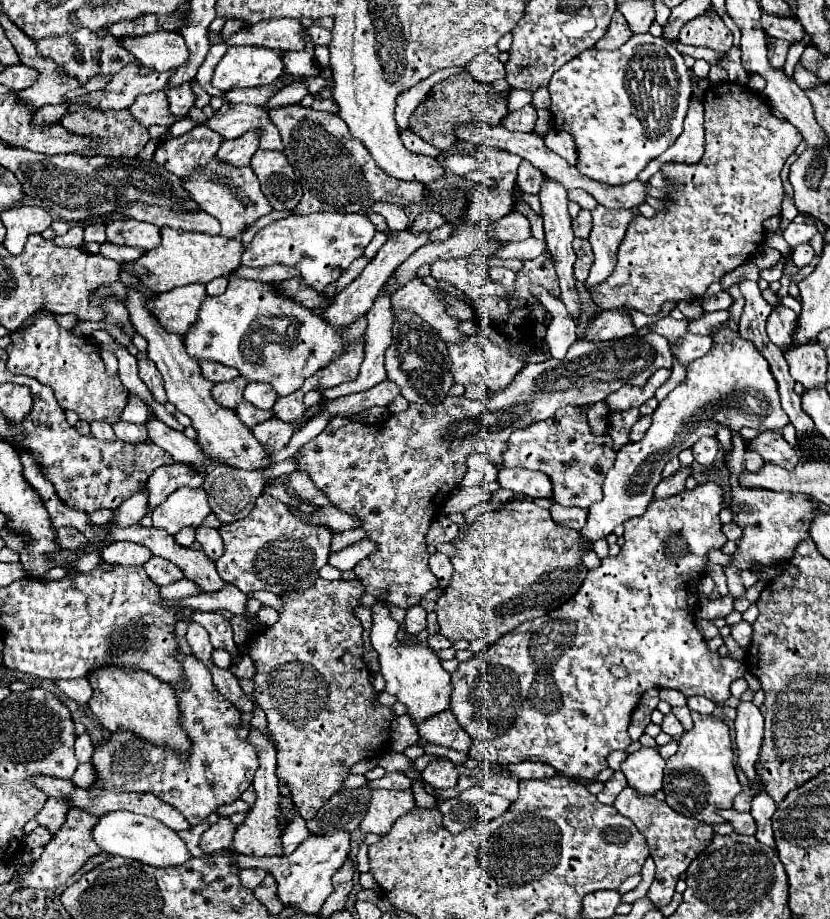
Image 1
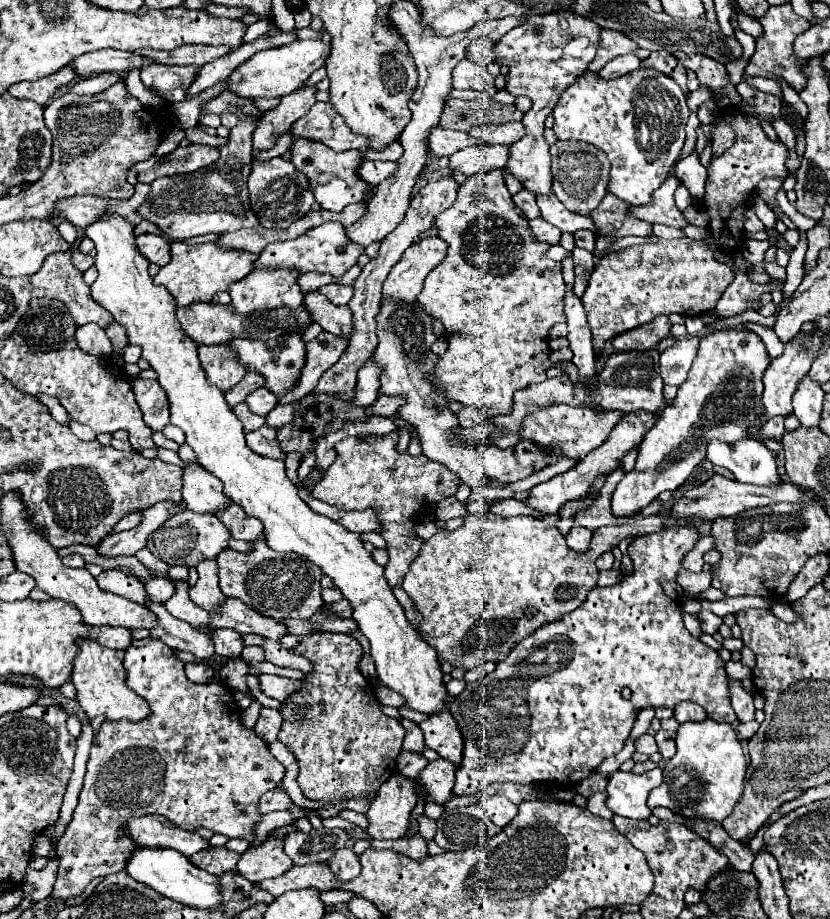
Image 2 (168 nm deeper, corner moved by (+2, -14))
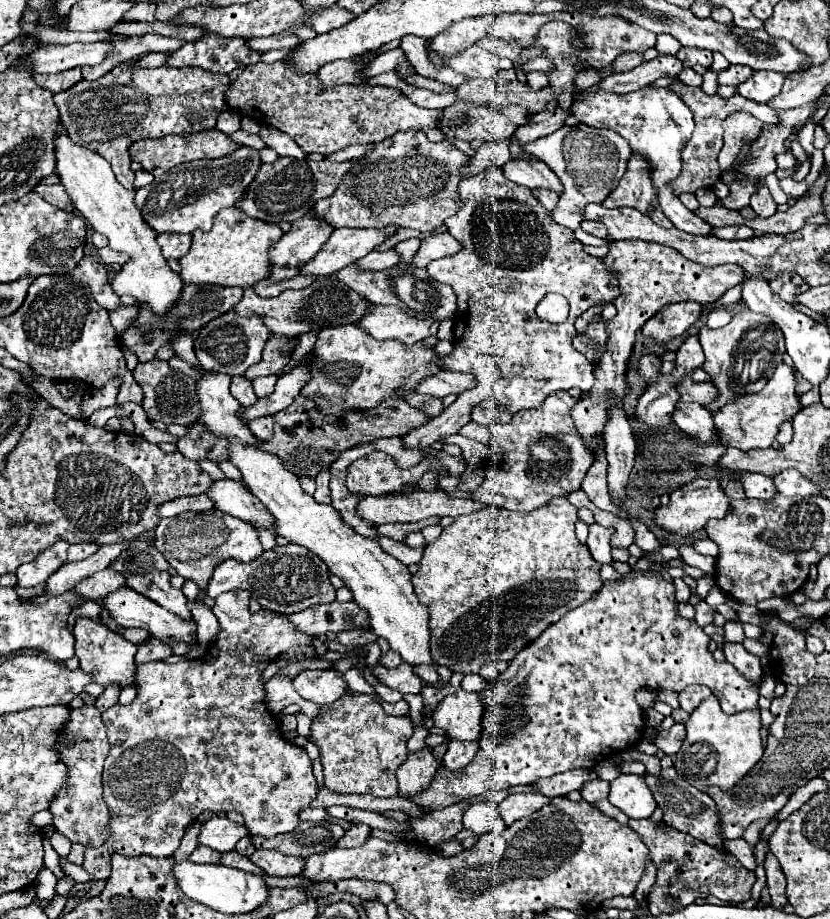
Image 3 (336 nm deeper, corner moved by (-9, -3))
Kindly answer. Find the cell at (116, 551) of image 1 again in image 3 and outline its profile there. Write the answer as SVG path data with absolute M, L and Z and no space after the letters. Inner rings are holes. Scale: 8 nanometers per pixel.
M104 569L102 573L94 573L94 577L84 579L74 587L74 593L86 601L102 601L106 593L112 593L114 589L120 589L124 585L124 577L116 573L114 569Z

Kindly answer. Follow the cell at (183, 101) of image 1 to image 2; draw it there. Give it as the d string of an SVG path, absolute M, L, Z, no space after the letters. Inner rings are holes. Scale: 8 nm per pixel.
M281 32L279 36L275 38L265 38L261 36L259 40L255 42L249 42L249 44L241 44L239 48L235 48L233 52L229 52L227 56L223 58L217 58L213 60L211 64L203 66L197 74L197 78L193 80L193 84L187 88L187 96L185 100L191 100L195 96L199 96L201 92L221 84L223 80L227 80L227 76L239 66L243 64L247 58L251 58L255 52L261 52L265 48L279 48L279 46L285 46L285 44L291 44L295 40L295 34L287 34L287 32Z

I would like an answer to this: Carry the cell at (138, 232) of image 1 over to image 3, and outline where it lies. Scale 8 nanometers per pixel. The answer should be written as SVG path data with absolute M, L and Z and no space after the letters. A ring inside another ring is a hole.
M162 233L158 237L158 245L162 249L164 259L180 259L188 253L192 245L192 235L178 235L178 233Z

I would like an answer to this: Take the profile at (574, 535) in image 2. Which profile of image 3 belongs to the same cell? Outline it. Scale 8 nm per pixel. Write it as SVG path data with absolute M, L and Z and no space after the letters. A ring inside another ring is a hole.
M594 523L590 527L590 535L588 535L588 549L590 549L590 555L594 557L594 561L598 563L612 563L612 555L610 555L610 537L614 535L614 529L606 529L606 527L600 527L598 523Z

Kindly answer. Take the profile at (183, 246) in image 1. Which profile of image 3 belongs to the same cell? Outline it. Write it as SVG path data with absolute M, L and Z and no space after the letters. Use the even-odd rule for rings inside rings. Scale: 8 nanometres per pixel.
M238 207L222 209L218 217L214 217L212 231L196 229L192 233L192 247L180 259L182 271L180 277L184 283L194 285L224 285L224 287L252 287L254 283L266 279L270 275L270 255L268 249L282 237L282 229L278 225L270 225L252 217L246 217Z

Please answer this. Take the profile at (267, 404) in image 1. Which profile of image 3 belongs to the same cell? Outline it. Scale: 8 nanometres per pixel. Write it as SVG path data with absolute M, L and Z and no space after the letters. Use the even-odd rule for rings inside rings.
M268 375L268 377L258 377L252 381L254 385L254 393L258 397L268 397L272 391L274 391L274 385L276 385L276 375Z

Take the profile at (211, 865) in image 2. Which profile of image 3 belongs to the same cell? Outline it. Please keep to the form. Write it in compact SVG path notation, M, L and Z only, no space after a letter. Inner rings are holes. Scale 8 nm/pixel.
M198 845L196 847L196 851L188 857L190 859L190 863L196 863L196 865L204 865L204 863L216 863L218 859L220 859L220 853L216 853L216 851L212 851L210 847L202 847L202 845Z

